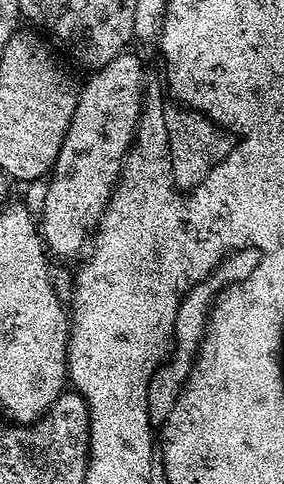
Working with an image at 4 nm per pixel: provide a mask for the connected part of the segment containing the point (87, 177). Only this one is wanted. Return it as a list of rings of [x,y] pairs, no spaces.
[[[122,51],[111,63],[96,70],[86,85],[84,82],[80,86],[71,127],[67,127],[63,147],[59,147],[59,155],[48,174],[39,225],[48,250],[58,253],[61,256],[58,258],[69,259],[65,257],[73,257],[81,248],[86,248],[113,186],[121,176],[121,163],[133,143],[133,136],[137,134],[145,69],[140,59],[129,52]]]

